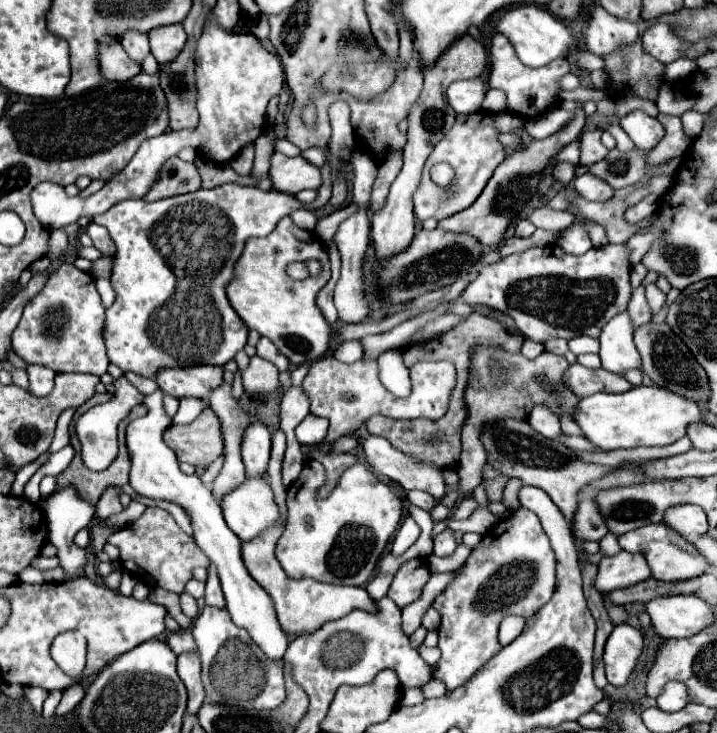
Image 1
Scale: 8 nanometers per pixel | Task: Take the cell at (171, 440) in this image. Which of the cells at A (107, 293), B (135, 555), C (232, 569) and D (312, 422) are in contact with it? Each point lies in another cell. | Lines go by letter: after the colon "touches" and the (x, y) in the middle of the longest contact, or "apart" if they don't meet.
A: apart
B: apart
C: touches (168, 445)
D: apart

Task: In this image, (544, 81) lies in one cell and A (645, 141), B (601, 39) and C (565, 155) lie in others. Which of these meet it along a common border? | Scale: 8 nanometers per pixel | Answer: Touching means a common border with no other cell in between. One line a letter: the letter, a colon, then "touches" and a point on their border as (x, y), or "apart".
A: apart
B: apart
C: apart

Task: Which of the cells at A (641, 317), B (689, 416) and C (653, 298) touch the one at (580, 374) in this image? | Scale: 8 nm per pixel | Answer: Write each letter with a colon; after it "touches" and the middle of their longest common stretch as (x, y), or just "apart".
A: apart
B: touches (602, 391)
C: apart

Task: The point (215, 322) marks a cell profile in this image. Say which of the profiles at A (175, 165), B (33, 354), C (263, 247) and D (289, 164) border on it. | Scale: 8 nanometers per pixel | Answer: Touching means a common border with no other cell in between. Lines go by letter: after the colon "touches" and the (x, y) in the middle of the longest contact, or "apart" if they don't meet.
A: touches (172, 196)
B: touches (103, 338)
C: touches (233, 271)
D: touches (284, 191)

